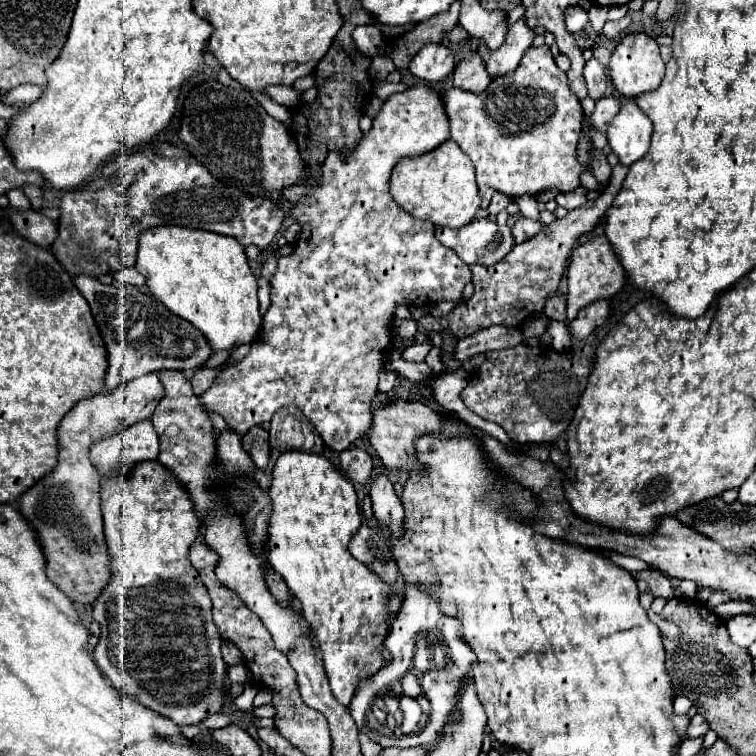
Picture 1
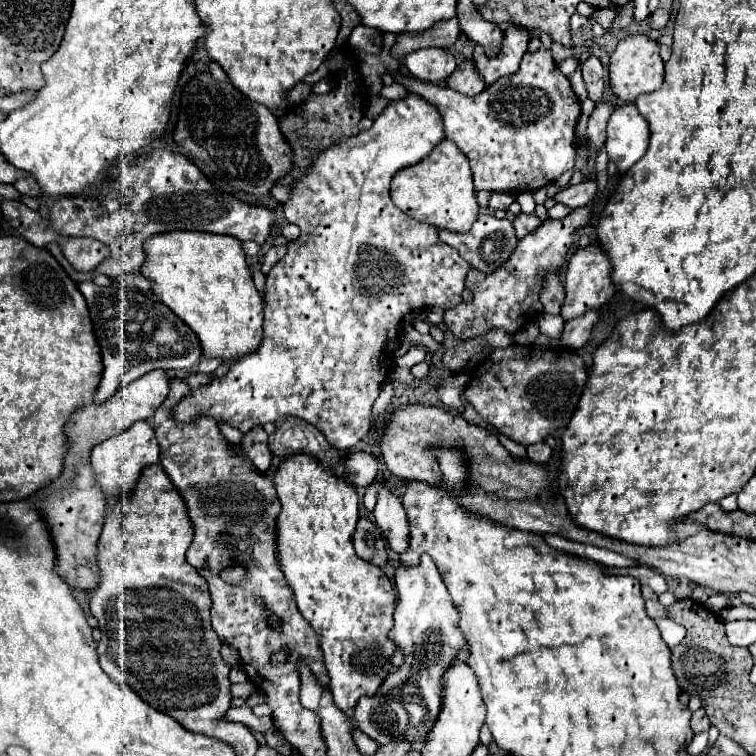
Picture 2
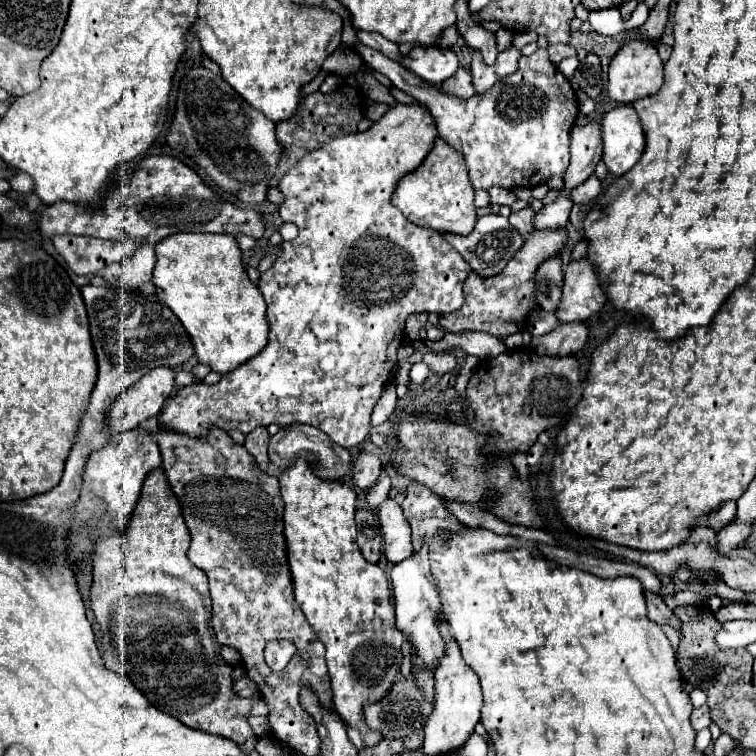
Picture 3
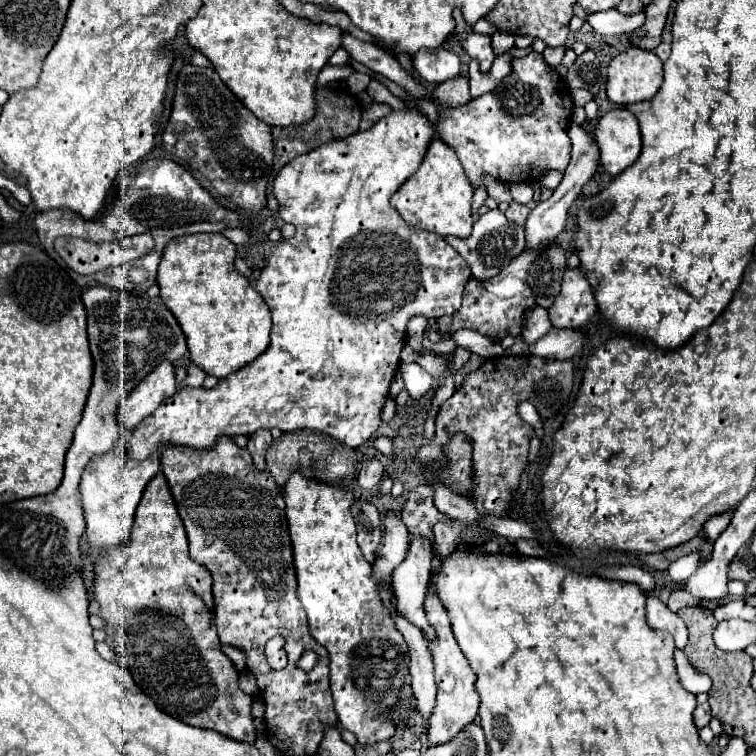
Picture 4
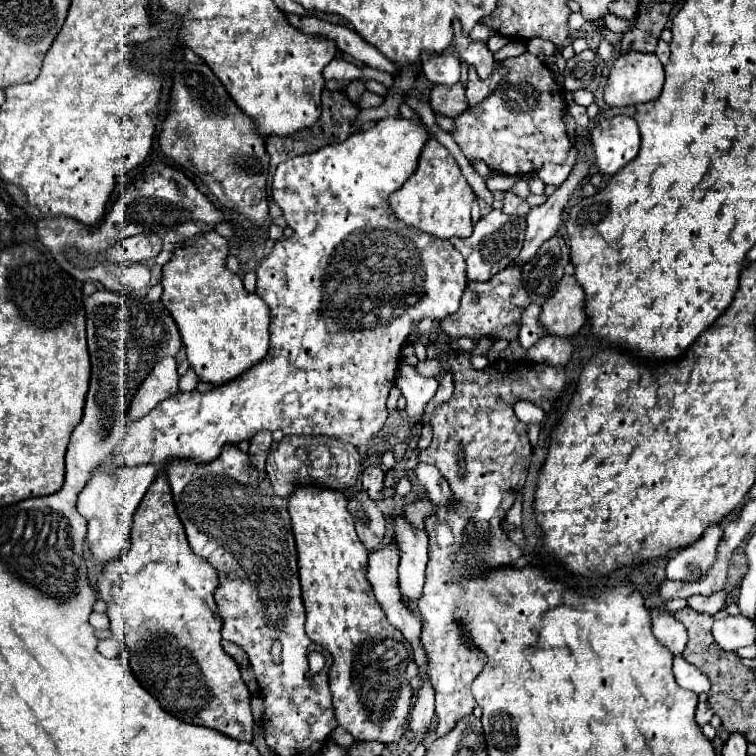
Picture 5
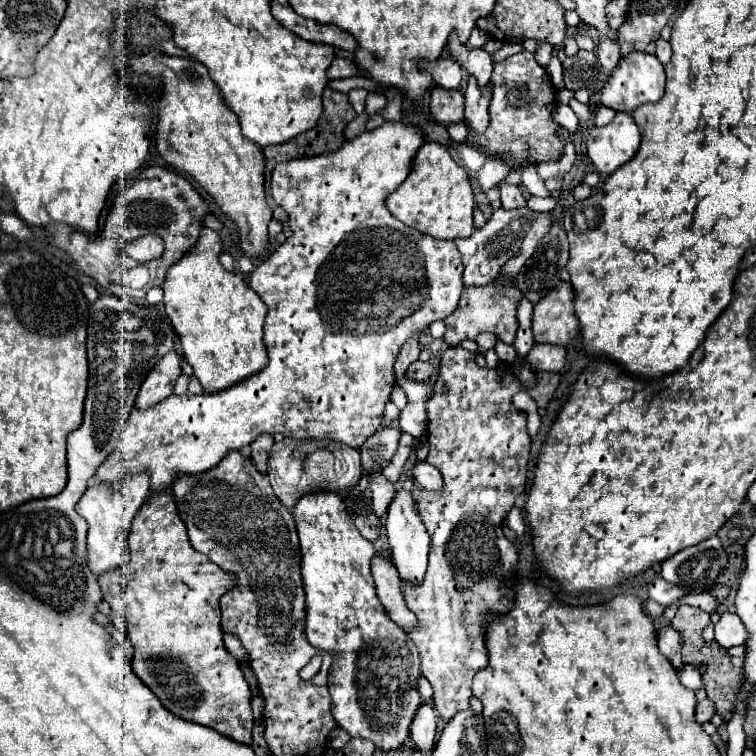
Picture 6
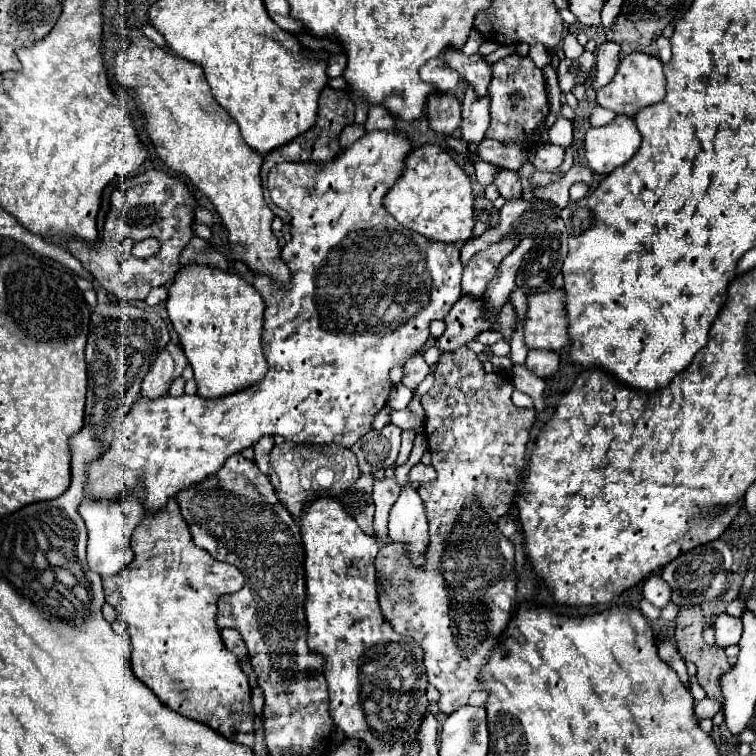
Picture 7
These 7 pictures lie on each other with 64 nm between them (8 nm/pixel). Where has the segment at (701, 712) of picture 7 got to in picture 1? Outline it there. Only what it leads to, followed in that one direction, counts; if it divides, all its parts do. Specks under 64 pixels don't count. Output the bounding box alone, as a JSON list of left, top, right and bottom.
[686,714,708,738]

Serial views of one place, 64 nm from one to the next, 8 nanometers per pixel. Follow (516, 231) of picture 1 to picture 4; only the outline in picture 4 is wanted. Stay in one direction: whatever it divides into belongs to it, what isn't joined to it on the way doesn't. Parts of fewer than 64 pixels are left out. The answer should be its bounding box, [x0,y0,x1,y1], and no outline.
[506,202,530,226]

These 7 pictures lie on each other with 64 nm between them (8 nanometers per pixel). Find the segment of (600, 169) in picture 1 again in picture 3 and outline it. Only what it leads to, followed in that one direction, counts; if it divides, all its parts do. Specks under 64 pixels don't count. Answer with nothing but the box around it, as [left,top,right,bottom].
[358,44,578,190]

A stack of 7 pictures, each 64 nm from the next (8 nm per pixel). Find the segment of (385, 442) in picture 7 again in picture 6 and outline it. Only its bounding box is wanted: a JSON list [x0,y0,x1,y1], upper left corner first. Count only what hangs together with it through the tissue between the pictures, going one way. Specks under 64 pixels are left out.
[360,428,400,472]

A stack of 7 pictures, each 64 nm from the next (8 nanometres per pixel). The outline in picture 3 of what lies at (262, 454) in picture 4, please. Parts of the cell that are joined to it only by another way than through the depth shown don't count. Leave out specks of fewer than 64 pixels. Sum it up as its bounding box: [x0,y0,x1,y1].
[244,428,270,470]

